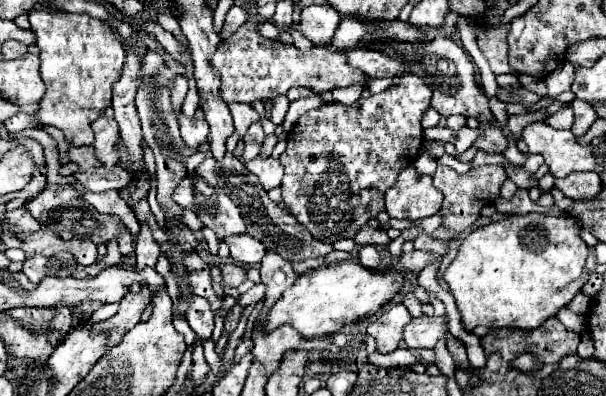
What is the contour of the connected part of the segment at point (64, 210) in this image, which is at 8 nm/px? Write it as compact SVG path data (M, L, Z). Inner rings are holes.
M48 185L38 197L26 201L24 207L34 215L34 219L42 227L52 229L62 239L90 239L92 243L108 243L110 239L116 239L124 257L128 257L134 251L132 235L118 231L122 221L112 215L102 215L94 207L88 207L88 203L82 203L78 191L72 185Z

